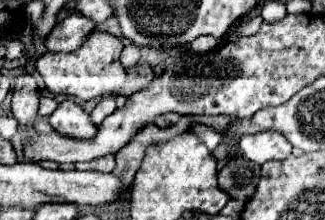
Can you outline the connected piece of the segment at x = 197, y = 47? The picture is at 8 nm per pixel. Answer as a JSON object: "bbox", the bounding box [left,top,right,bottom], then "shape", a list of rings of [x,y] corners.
{"bbox":[191,36,219,54],"shape":[[[199,36],[195,42],[191,42],[191,50],[195,54],[207,54],[207,52],[215,50],[217,46],[219,46],[219,40],[211,38],[211,36]]]}

